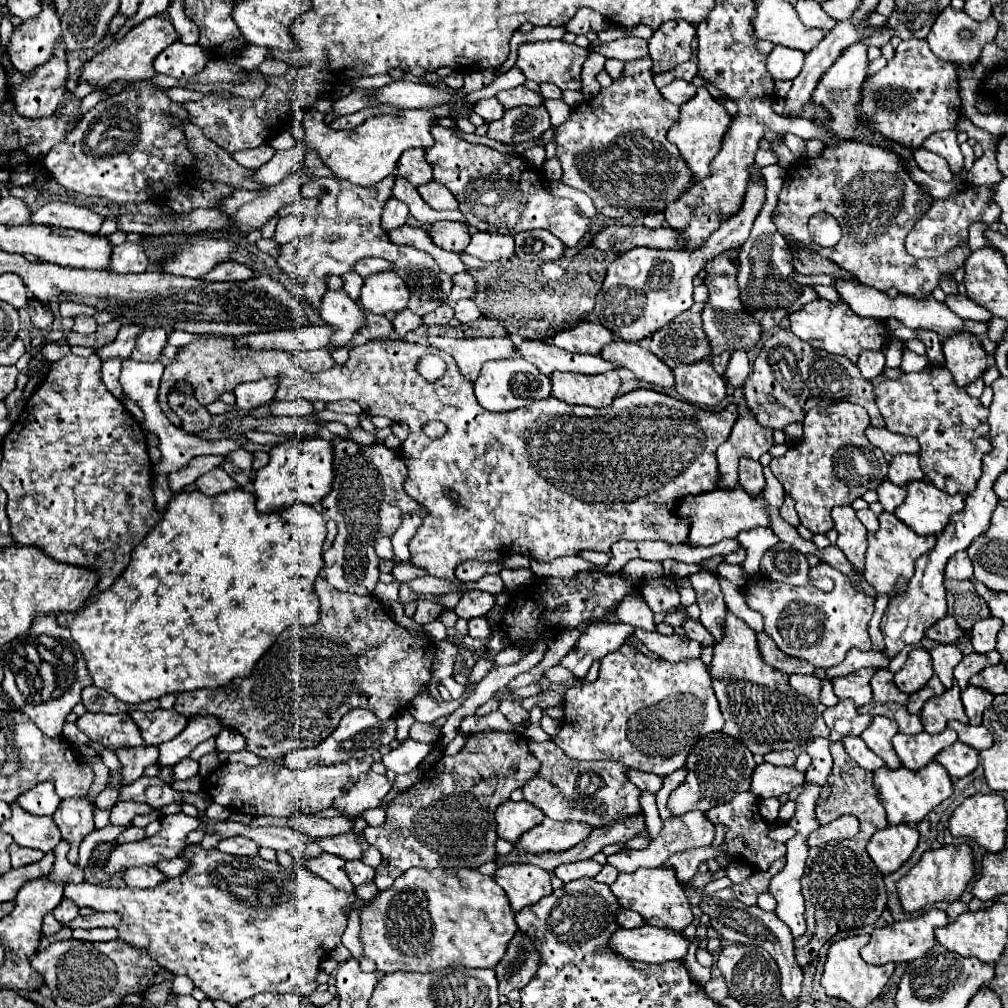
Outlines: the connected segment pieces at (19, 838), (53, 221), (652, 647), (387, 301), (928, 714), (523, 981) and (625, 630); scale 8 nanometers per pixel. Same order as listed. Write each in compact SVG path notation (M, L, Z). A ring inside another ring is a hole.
M11 803L11 819L1 823L1 829L13 837L13 841L21 847L39 849L49 853L61 841L57 825L53 817L37 817L21 811L17 803Z
M51 201L43 205L41 209L33 211L29 217L29 223L35 225L53 225L53 227L65 227L65 229L77 229L83 233L97 233L105 217L89 211L87 207L75 207L71 203Z
M635 629L635 637L653 653L657 653L661 659L669 663L679 663L681 659L697 659L701 653L701 645L689 637L681 637L677 633L673 635L659 635L649 633L643 629Z
M383 271L363 279L361 301L367 311L377 315L399 313L407 307L409 289L395 271Z
M953 683L953 687L947 689L943 695L933 697L923 705L921 721L927 733L941 733L947 727L947 721L951 719L967 723L967 715L963 711L959 693L961 689Z
M517 931L509 941L507 953L495 967L499 993L507 995L513 989L523 989L533 979L537 967L539 955L537 949L533 947L533 941L529 941L525 933Z
M591 623L583 631L577 647L567 653L559 665L573 673L587 673L593 661L602 660L609 653L617 651L629 635L633 635L633 627L623 623Z

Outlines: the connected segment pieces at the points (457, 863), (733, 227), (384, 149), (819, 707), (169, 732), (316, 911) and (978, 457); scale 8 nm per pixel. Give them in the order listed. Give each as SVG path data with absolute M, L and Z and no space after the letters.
M483 731L467 737L465 747L453 755L443 755L429 773L421 777L417 785L399 793L387 807L387 821L379 827L367 827L365 839L381 853L383 861L375 869L375 885L385 891L403 871L411 867L423 869L455 869L469 867L479 869L497 857L495 853L495 809L509 799L513 789L523 787L533 775L537 775L539 763L527 747L527 739L515 731Z
M749 181L741 211L733 219L725 221L721 229L717 229L707 239L707 243L693 253L687 253L683 249L649 249L649 247L637 247L633 251L621 253L607 267L603 287L597 293L593 309L597 321L625 341L641 341L643 337L651 335L653 331L673 321L679 313L687 311L693 305L693 277L715 255L727 249L741 247L745 243L753 227L753 221L757 219L765 203L765 189L767 189L765 181Z
M427 109L415 111L399 111L393 115L377 115L369 117L357 129L351 131L335 131L323 121L323 113L307 111L305 113L305 141L309 147L315 147L321 155L321 161L335 173L339 179L347 179L355 185L369 187L393 175L397 161L405 149L411 147L431 147L435 143L431 135L431 127L437 125L437 117Z
M729 609L725 615L723 639L713 647L711 661L713 691L725 715L723 731L737 737L751 753L765 755L769 751L805 749L815 737L829 737L829 727L823 721L823 703L805 703L797 695L785 673L769 667L759 653L757 635Z
M317 577L315 581L315 595L319 597L319 621L311 627L301 627L299 631L283 631L277 641L273 643L273 647L269 647L269 651L257 661L253 673L249 677L243 677L243 679L233 679L229 685L223 685L223 687L213 687L213 689L197 689L197 691L189 691L189 693L179 693L177 695L177 701L173 705L173 709L155 709L155 711L149 711L149 713L143 713L143 711L131 711L131 719L137 723L139 731L141 731L141 737L147 745L159 745L159 743L165 743L165 741L171 741L173 737L177 737L185 725L187 725L187 719L185 717L195 717L195 715L213 715L217 717L223 727L229 727L229 729L235 729L239 731L243 737L245 737L245 749L259 755L259 757L281 757L281 755L287 755L289 751L295 751L295 749L305 749L305 747L315 747L319 745L323 739L327 739L331 735L331 731L339 725L339 719L351 711L351 709L369 709L373 711L379 719L389 719L401 711L405 711L411 703L411 699L415 697L415 693L423 687L423 685L429 685L431 681L431 663L433 663L433 655L435 655L435 645L429 643L427 637L417 637L413 639L409 635L407 629L399 627L391 617L389 613L385 611L385 607L381 607L381 603L371 597L371 595L365 595L365 597L359 597L359 595L353 595L353 593L341 593L333 587L329 587L329 583L325 583L325 579Z
M189 845L181 857L189 863L189 869L161 883L161 887L115 889L91 883L71 883L65 885L65 897L73 899L77 907L121 915L121 923L117 925L119 939L125 939L125 943L135 949L147 951L147 955L167 971L187 975L211 1001L223 999L235 1007L239 1001L265 991L311 995L317 989L315 977L321 959L341 943L355 895L337 891L325 879L305 871L299 861L295 863L295 877L291 879L279 863L261 857L235 857L199 845Z
M925 367L919 373L901 373L899 379L873 387L873 397L889 431L911 435L919 441L921 469L937 489L949 495L969 495L969 491L973 491L981 477L983 455L991 449L989 425L985 421L987 409L975 409L971 405L965 409L961 403L967 401L967 393L953 383L945 367Z

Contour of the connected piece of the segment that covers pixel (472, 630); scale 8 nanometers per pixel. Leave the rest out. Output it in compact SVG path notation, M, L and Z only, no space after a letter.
M485 617L471 619L467 633L469 633L469 637L489 637L489 635L491 635L491 629L489 629L487 619L485 619Z

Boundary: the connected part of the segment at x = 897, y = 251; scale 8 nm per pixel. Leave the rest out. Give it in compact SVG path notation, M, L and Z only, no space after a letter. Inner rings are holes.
M845 141L837 147L825 147L817 159L805 157L789 167L779 203L773 211L773 223L783 237L791 235L799 245L813 247L813 251L853 273L861 283L879 291L895 287L899 293L921 297L931 293L943 275L951 275L963 267L969 257L967 243L937 259L913 259L905 251L907 233L925 215L929 205L931 197L911 181L907 167L893 151ZM819 211L831 213L843 229L841 241L831 249L817 247L807 229L809 219Z

